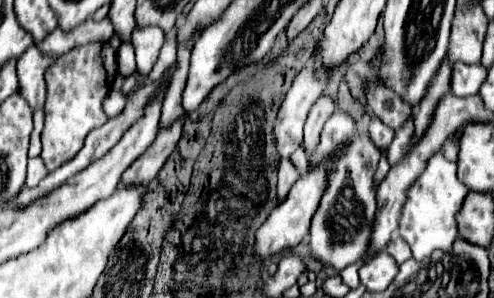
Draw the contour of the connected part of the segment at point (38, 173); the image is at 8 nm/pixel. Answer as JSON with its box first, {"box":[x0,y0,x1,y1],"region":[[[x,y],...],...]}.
{"box":[26,156,48,186],"region":[[[40,156],[30,158],[30,160],[28,160],[28,178],[26,178],[26,186],[38,186],[38,182],[40,182],[42,178],[46,178],[46,174],[48,174],[48,170],[46,170],[42,158],[40,158]]]}

